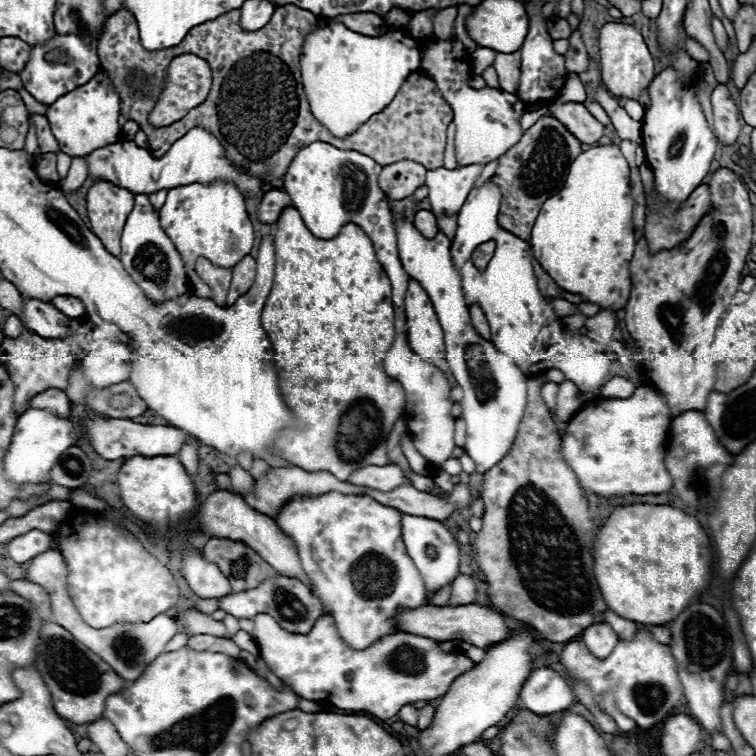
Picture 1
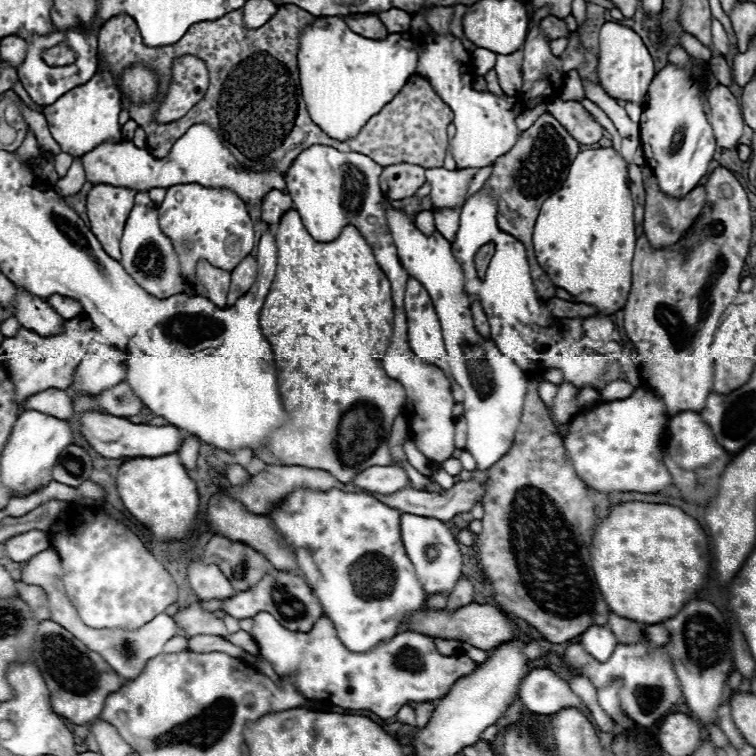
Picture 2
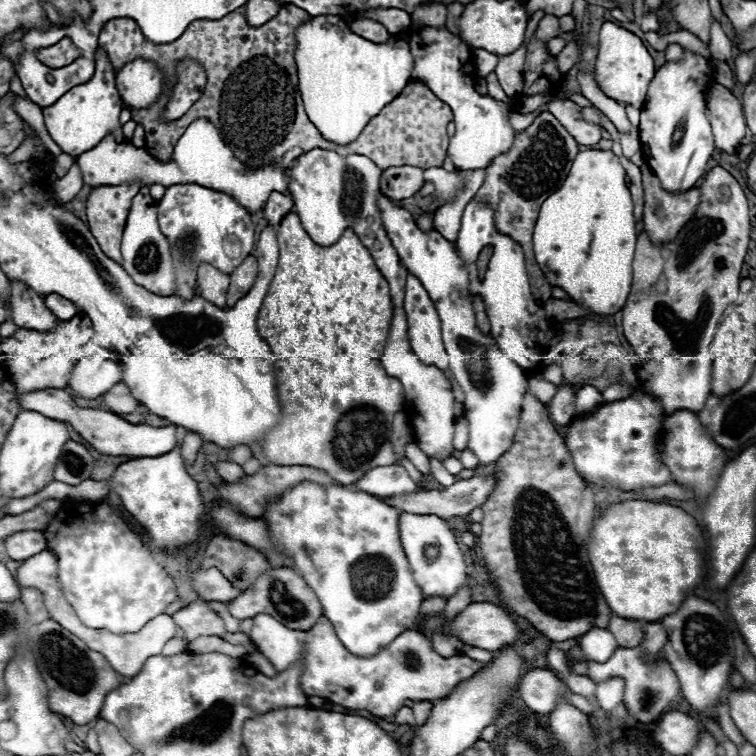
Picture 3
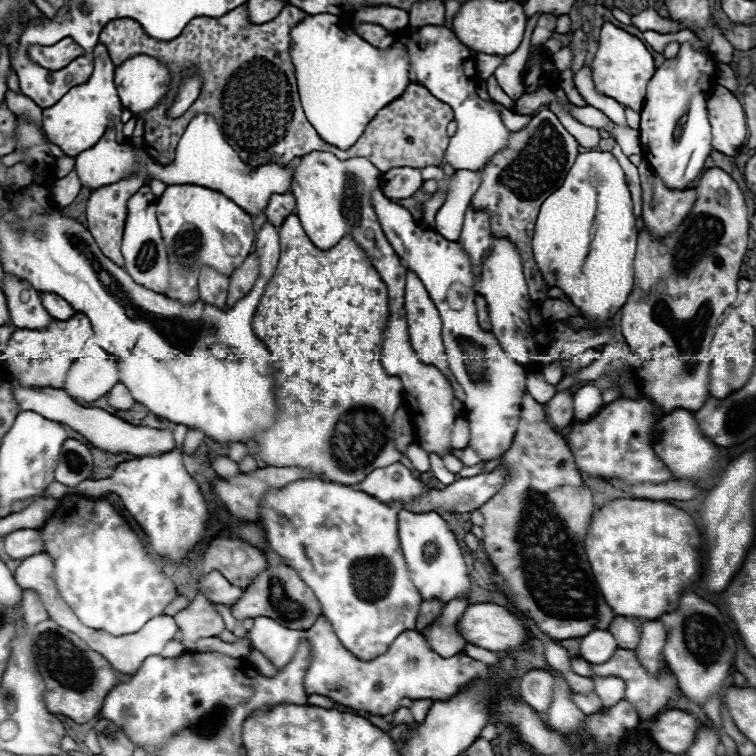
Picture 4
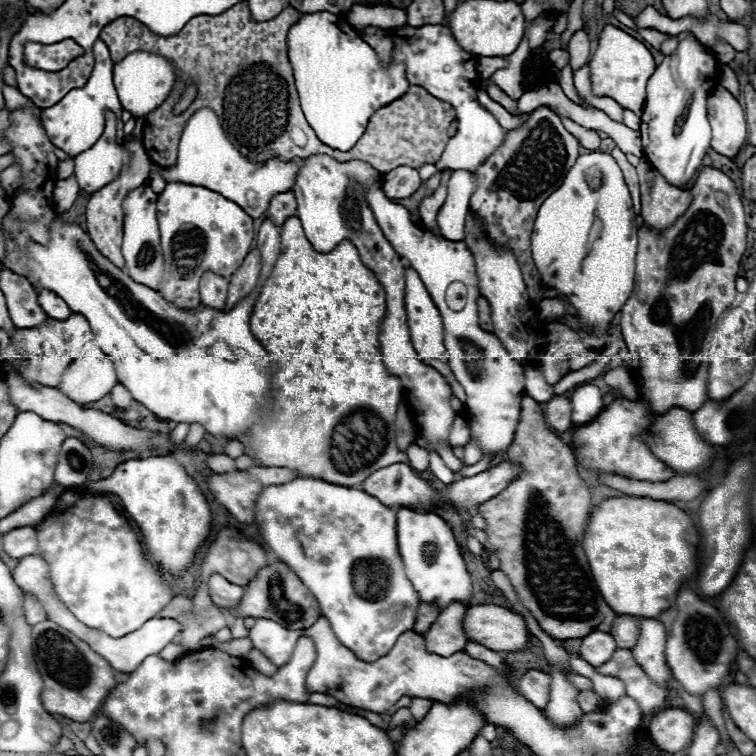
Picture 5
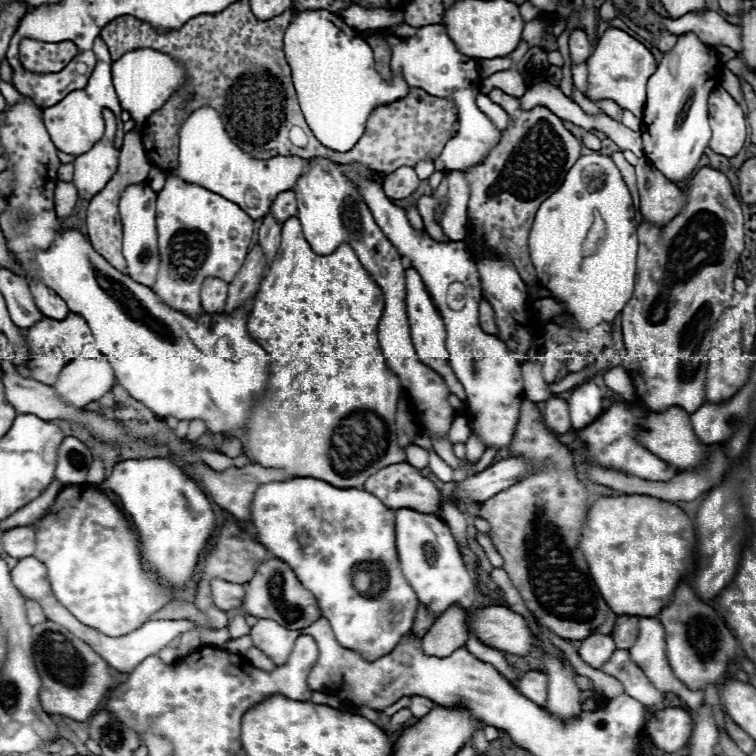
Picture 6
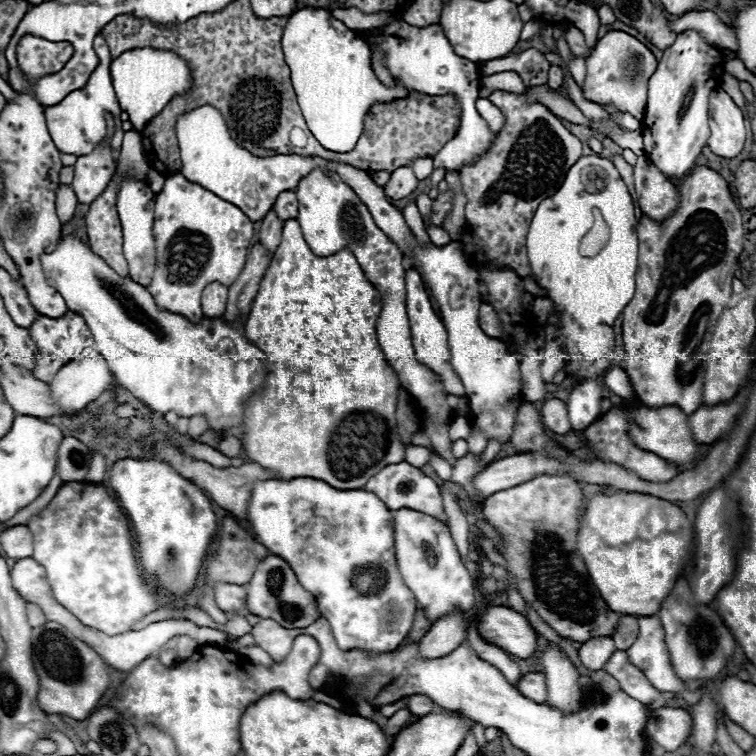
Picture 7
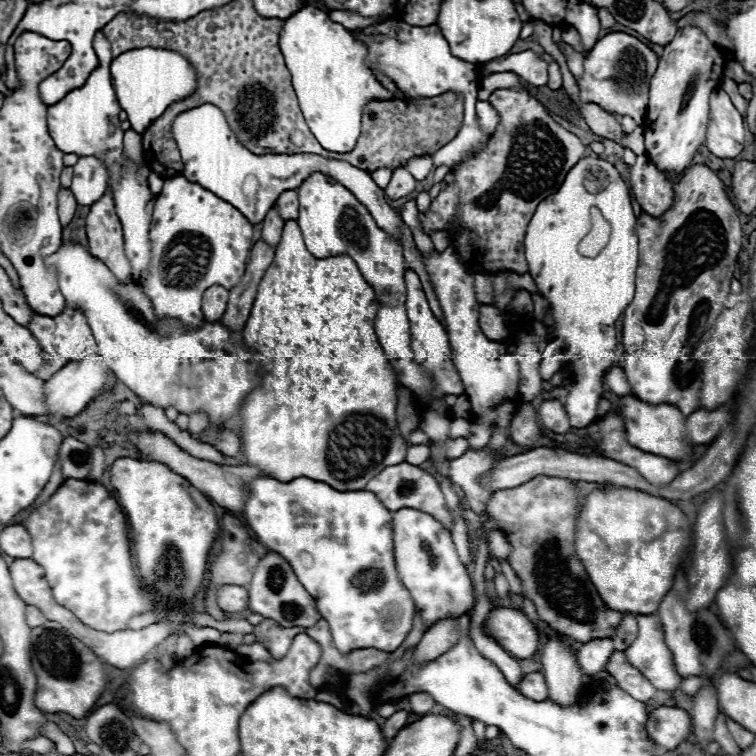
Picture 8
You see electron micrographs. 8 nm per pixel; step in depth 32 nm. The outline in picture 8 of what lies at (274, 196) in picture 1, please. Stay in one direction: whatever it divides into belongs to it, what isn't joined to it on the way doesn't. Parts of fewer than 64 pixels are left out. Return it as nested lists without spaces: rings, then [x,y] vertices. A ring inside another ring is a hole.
[[[286,190],[276,200],[276,210],[284,220],[296,220],[298,218],[298,194],[296,190]]]

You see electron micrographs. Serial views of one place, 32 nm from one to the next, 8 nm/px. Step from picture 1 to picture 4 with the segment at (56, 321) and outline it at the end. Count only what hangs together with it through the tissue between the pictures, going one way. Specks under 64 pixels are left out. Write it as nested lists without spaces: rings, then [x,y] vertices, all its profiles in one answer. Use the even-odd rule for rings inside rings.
[[[4,276],[4,292],[8,300],[8,310],[12,324],[16,328],[28,328],[28,330],[42,330],[52,324],[52,316],[42,306],[40,294],[32,290],[24,280]]]

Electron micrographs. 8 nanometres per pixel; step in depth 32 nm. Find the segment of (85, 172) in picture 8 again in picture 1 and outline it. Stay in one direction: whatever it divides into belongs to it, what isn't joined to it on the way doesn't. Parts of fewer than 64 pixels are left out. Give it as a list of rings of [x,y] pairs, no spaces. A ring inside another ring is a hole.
[[[192,128],[184,138],[176,140],[172,144],[172,148],[162,158],[154,158],[146,148],[140,148],[134,142],[116,142],[116,144],[108,144],[104,148],[94,150],[92,154],[86,156],[86,160],[88,160],[88,176],[92,180],[108,180],[116,186],[130,190],[132,194],[148,194],[150,196],[152,192],[158,192],[158,190],[170,190],[170,188],[186,186],[186,184],[194,184],[194,182],[210,184],[214,180],[230,180],[244,194],[254,194],[254,196],[258,194],[260,188],[266,192],[266,186],[282,188],[280,178],[264,180],[264,178],[248,176],[248,174],[236,170],[236,166],[232,166],[232,162],[228,162],[224,148],[216,142],[216,138],[200,128]]]

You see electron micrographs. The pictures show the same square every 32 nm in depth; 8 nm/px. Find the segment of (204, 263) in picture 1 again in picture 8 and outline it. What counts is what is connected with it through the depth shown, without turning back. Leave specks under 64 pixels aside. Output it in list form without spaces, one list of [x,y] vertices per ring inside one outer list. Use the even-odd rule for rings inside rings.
[[[212,284],[210,288],[206,288],[204,298],[202,298],[204,318],[210,322],[220,320],[224,310],[226,310],[226,304],[228,304],[228,290],[218,286],[218,284]]]

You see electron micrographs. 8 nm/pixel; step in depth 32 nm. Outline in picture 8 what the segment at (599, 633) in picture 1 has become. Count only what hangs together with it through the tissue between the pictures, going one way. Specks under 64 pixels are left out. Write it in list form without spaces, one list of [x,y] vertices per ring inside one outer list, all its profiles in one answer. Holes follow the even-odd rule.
[[[596,638],[596,640],[582,644],[582,648],[578,650],[578,662],[580,662],[582,670],[588,676],[592,676],[592,674],[604,670],[612,652],[614,652],[614,644],[610,638]]]

